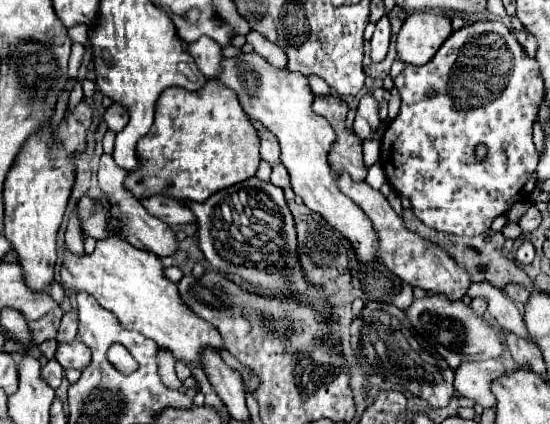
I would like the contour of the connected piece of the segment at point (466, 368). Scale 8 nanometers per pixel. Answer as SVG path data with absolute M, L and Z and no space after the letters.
M492 358L484 362L464 362L454 370L454 388L460 396L474 400L484 408L494 406L490 382L506 372L504 358Z

